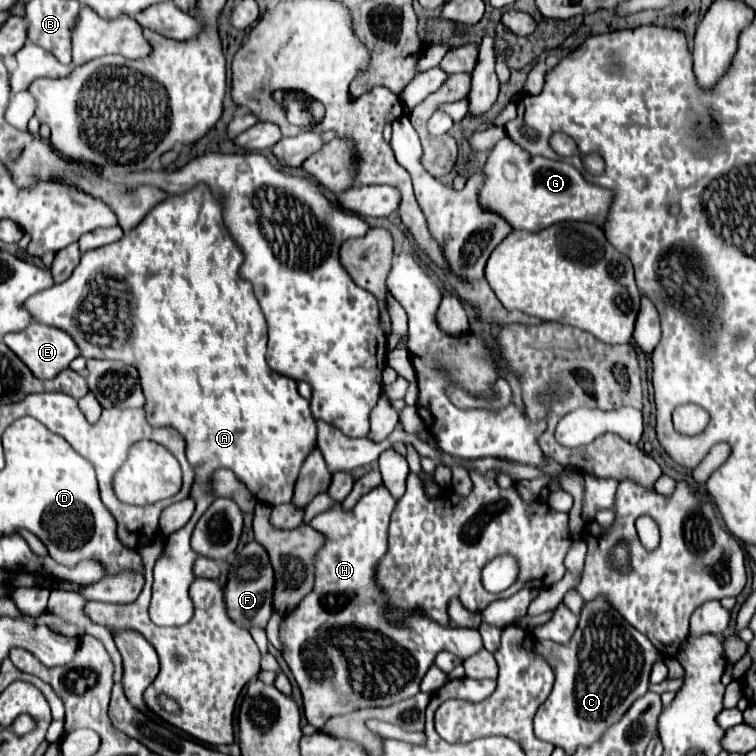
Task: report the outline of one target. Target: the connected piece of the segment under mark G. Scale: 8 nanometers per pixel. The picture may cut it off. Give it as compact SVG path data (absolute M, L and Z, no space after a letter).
M503 138L495 144L481 172L485 176L483 188L479 190L481 208L503 216L503 220L507 220L507 224L511 224L515 230L539 232L541 228L565 220L585 220L599 224L607 216L611 204L611 192L585 182L579 170L571 164L543 156L531 156L509 138Z

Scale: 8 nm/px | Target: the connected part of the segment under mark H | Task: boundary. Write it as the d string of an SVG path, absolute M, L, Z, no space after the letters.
M379 484L369 494L365 494L351 512L335 506L311 520L311 526L325 534L327 542L315 556L315 588L303 598L299 608L281 622L281 640L285 644L285 662L289 664L303 694L305 718L317 730L331 716L347 714L361 708L383 708L415 696L425 672L431 668L435 656L441 650L467 660L483 648L478 629L439 626L421 614L413 614L405 626L387 624L383 616L383 594L375 584L375 568L387 552L387 528L395 504L397 502L391 492L383 484Z

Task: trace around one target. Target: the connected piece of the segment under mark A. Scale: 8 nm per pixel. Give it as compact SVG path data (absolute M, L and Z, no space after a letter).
M199 184L183 196L169 196L157 204L143 222L121 240L85 252L79 266L65 282L37 292L27 300L27 304L23 304L27 312L35 316L35 322L43 322L71 334L83 358L121 360L137 368L145 394L147 424L153 428L171 426L187 444L187 460L195 468L195 484L189 496L197 506L191 520L167 536L163 552L155 562L153 604L149 608L149 616L157 626L183 626L193 616L189 586L195 580L193 562L197 560L197 554L191 550L189 538L197 520L215 500L211 494L211 476L215 470L231 470L261 504L287 504L291 502L293 486L305 458L317 446L317 424L311 416L309 402L297 394L297 382L273 372L265 362L267 322L257 304L251 282L237 274L241 264L243 254L223 224L219 202L211 196L205 184Z

